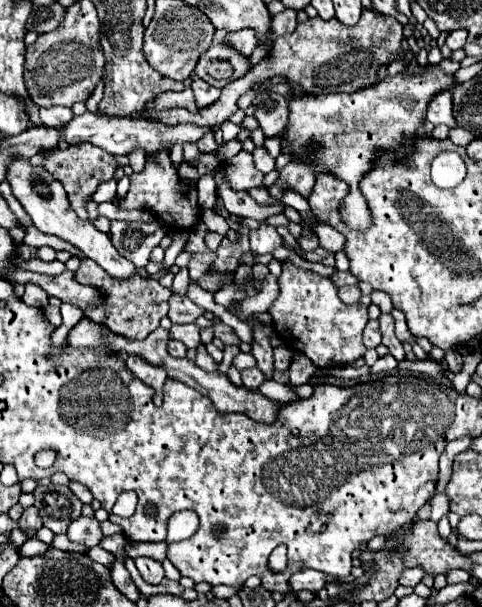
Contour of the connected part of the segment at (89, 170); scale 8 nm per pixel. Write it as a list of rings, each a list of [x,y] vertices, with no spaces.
[[[85,142],[77,144],[77,146],[69,146],[67,150],[59,150],[59,148],[53,148],[53,150],[41,150],[45,156],[43,160],[43,168],[49,170],[49,174],[53,174],[67,190],[67,196],[69,196],[69,202],[71,202],[71,208],[77,212],[77,216],[81,220],[87,220],[87,208],[85,204],[91,200],[91,196],[95,194],[97,186],[105,180],[111,180],[115,176],[115,170],[119,168],[115,156],[111,156],[109,152],[97,148],[97,146],[89,146]]]

